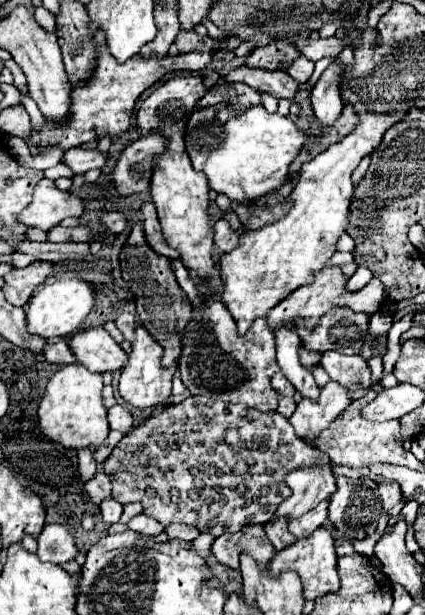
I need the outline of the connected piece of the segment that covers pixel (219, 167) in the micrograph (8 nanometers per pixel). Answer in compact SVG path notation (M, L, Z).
M223 102L217 106L197 108L185 128L185 148L191 158L195 170L205 172L209 178L209 186L215 192L223 192L233 200L255 200L267 192L277 190L285 182L289 182L289 166L301 152L303 144L307 142L307 134L297 126L297 122L289 116L281 116L279 112L269 114L261 104L251 106L245 112L235 114L233 102Z

